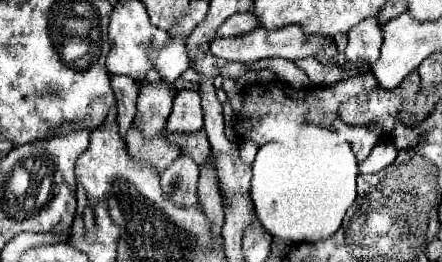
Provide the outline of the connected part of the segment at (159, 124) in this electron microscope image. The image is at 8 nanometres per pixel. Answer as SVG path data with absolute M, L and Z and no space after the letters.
M144 83L138 95L138 111L134 117L134 125L146 135L154 137L156 133L164 131L166 119L172 111L174 89L164 83Z

